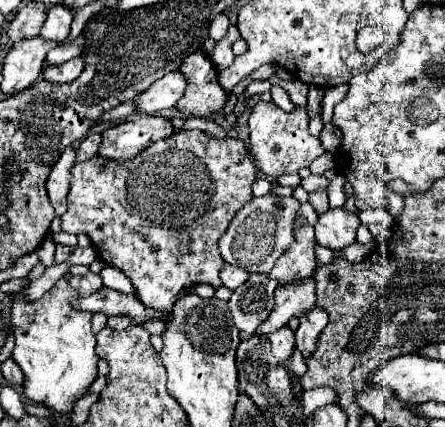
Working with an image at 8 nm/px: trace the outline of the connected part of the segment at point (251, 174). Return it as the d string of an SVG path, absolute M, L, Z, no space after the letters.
M181 131L147 147L133 161L117 163L93 157L71 169L71 187L67 195L67 213L61 217L65 233L89 235L99 259L121 269L133 283L137 297L155 311L171 311L177 293L199 283L221 287L219 271L223 257L217 241L227 231L233 215L253 199L251 185L259 171L239 137L209 137L203 131Z

